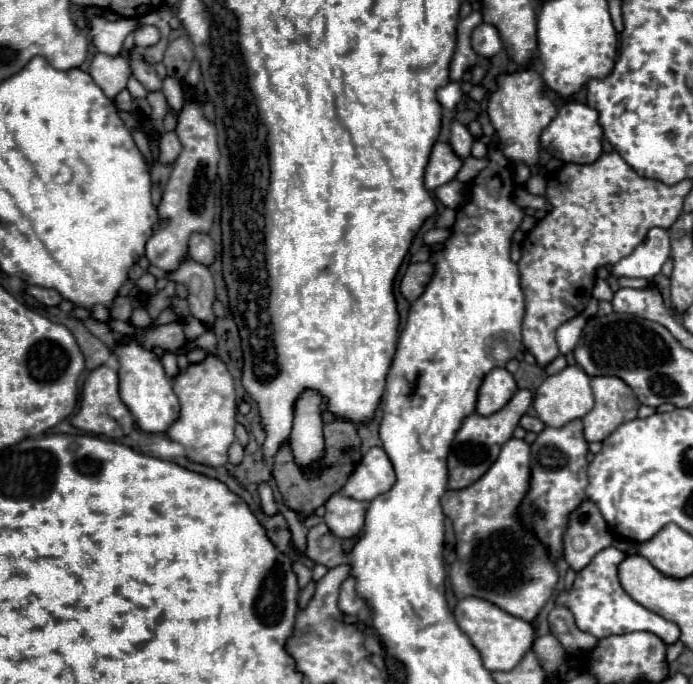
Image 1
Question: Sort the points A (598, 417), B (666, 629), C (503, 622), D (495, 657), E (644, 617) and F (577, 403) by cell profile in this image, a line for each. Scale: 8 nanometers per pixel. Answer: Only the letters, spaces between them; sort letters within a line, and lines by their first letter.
A
B E
C D
F

